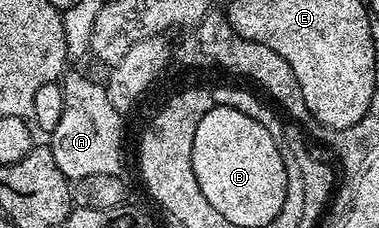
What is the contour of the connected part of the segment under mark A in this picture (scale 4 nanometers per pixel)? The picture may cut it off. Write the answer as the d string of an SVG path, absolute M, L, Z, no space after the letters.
M64 74L61 79L65 105L61 113L61 121L57 121L57 129L49 132L49 146L57 165L62 171L70 172L75 167L74 174L92 175L93 173L120 174L119 162L123 159L123 119L124 116L113 105L107 96L106 86L102 82L94 83L83 75Z

